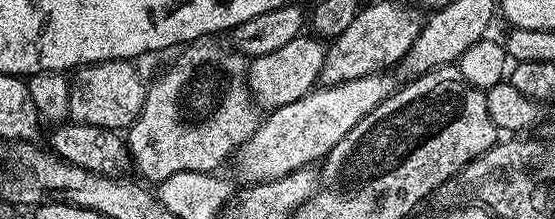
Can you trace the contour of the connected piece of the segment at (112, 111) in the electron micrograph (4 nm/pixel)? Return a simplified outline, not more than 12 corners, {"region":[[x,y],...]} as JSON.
{"region":[[128,59],[69,79],[69,119],[119,132],[143,113],[146,80]]}

